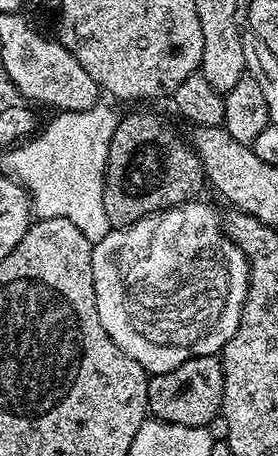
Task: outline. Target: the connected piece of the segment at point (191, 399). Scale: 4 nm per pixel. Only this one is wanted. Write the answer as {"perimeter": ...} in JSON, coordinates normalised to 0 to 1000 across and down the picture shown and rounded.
{"perimeter":[[[781,779],[676,787],[658,800],[536,833],[536,910],[590,928],[745,936],[763,917],[795,908],[799,879],[802,809]]]}

